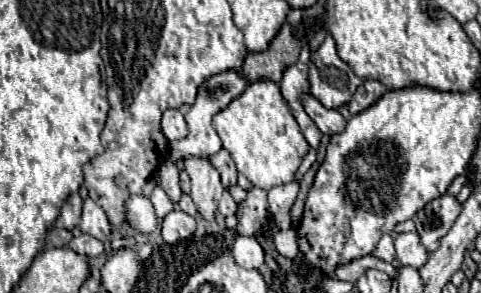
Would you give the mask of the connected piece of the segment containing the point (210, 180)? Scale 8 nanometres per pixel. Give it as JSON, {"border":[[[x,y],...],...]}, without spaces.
{"border":[[[187,158],[185,172],[191,178],[191,198],[205,220],[215,218],[217,202],[223,194],[223,184],[209,158]]]}

